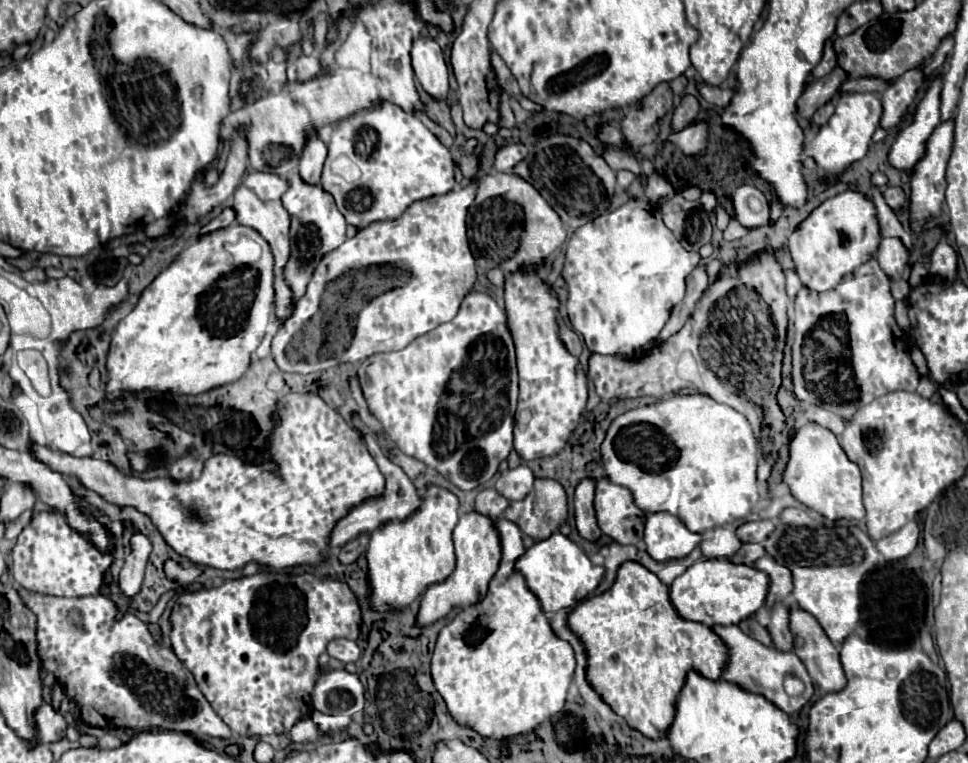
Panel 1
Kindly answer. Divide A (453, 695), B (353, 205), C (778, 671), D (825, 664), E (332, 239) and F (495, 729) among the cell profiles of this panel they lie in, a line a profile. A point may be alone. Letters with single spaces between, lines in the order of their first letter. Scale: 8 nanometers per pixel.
A F
B
C
D
E

